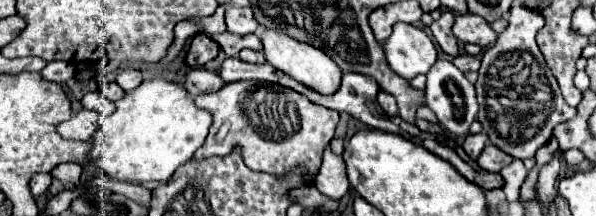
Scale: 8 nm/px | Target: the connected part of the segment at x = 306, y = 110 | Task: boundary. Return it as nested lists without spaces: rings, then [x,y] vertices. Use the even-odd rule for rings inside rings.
[[[251,80],[229,82],[219,92],[197,96],[195,106],[211,112],[213,124],[205,144],[195,152],[193,160],[225,156],[231,152],[231,148],[241,146],[245,162],[251,170],[285,178],[295,168],[303,168],[305,186],[313,186],[323,152],[333,140],[339,122],[339,112],[319,106],[291,88]]]

